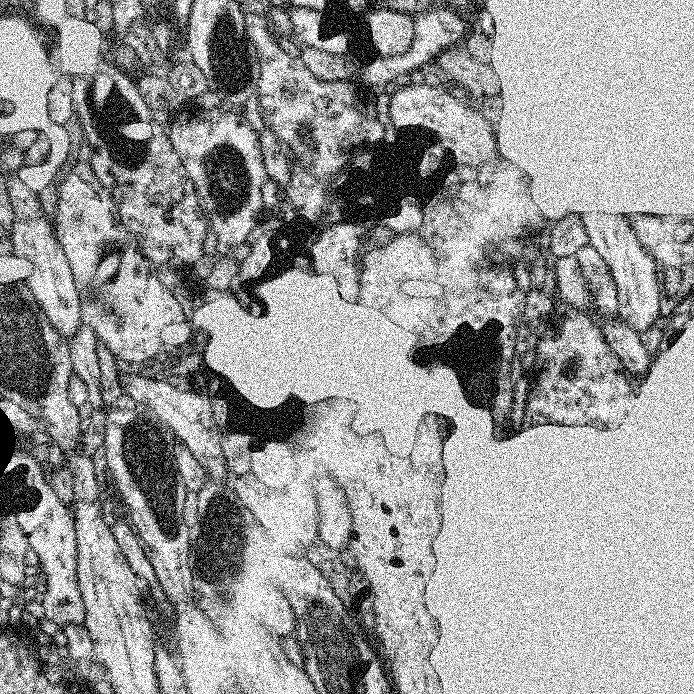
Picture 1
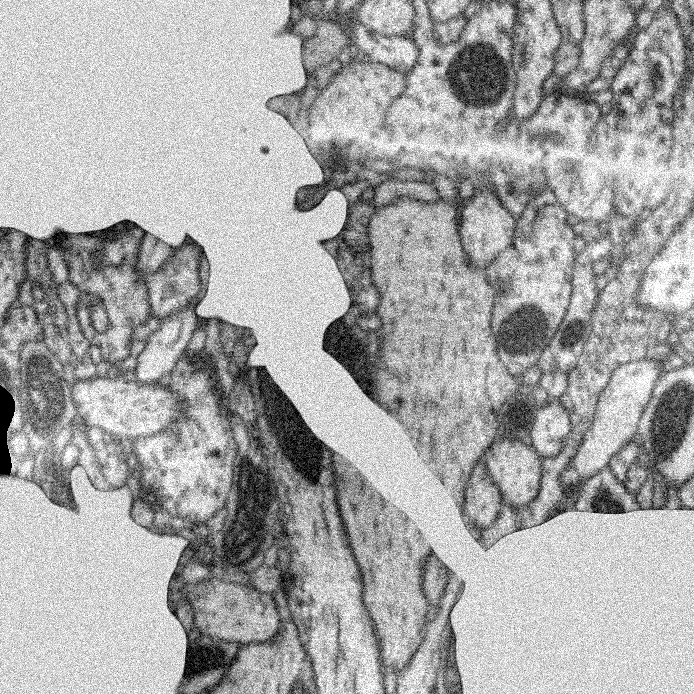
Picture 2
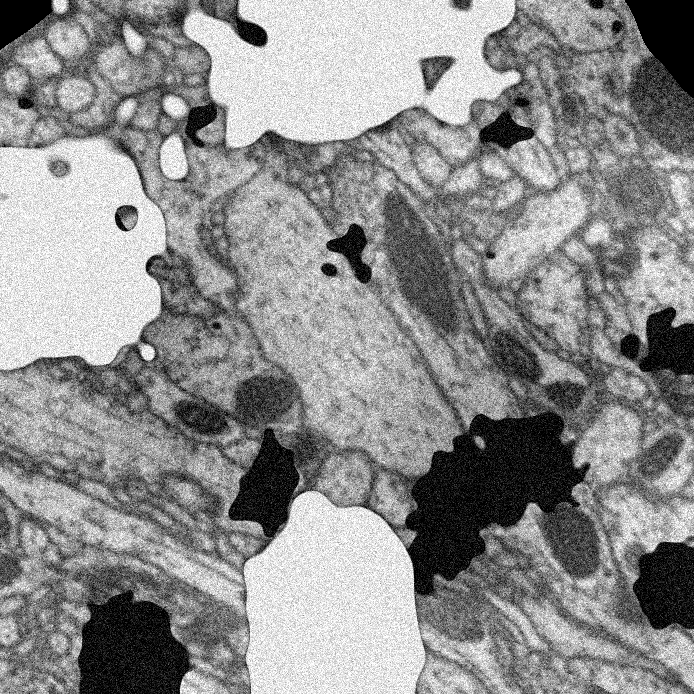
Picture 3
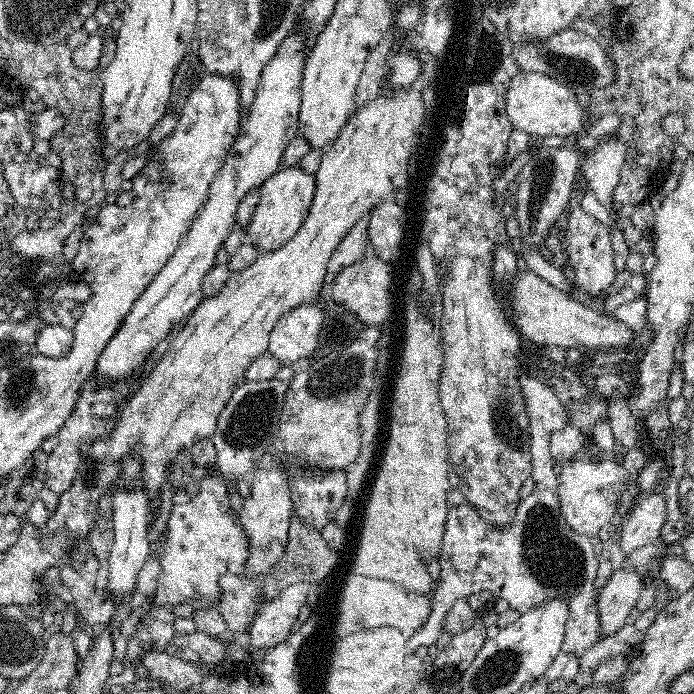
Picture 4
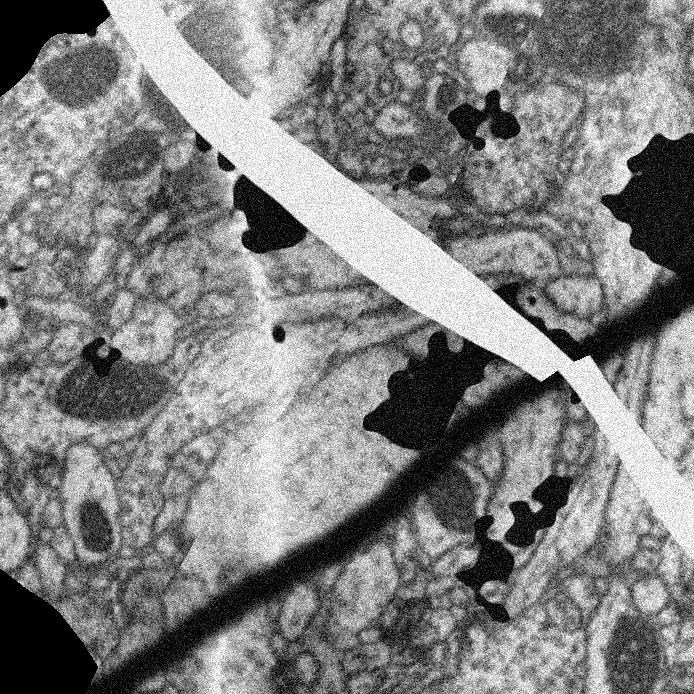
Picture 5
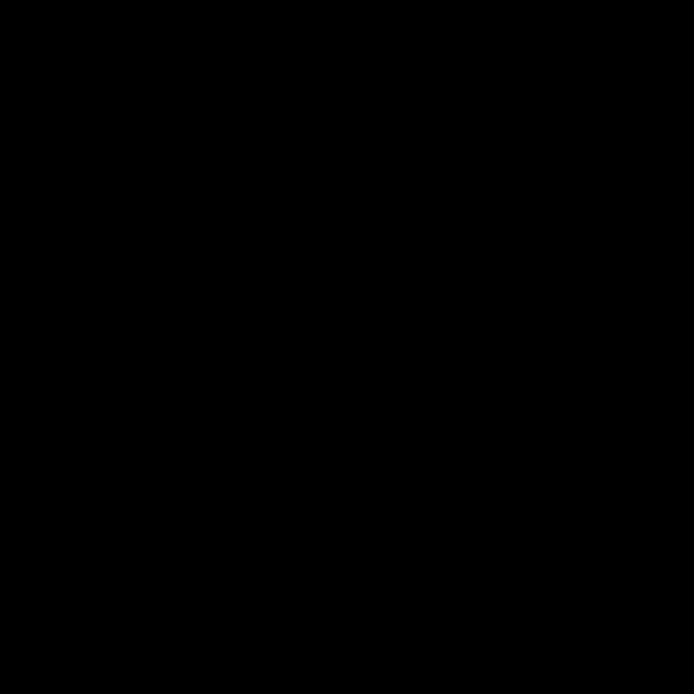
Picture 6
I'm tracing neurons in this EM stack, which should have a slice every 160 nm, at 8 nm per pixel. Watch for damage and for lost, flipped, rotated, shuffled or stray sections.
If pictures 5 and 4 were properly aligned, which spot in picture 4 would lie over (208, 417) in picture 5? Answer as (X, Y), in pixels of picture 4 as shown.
(481, 518)

